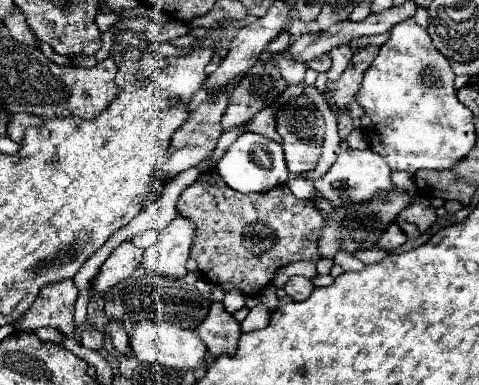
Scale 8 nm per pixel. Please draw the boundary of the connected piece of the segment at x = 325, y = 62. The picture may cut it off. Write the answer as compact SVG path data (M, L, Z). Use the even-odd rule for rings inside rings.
M321 54L321 58L309 60L307 66L313 68L313 70L317 70L317 72L327 72L331 68L331 58L329 58L329 54Z

